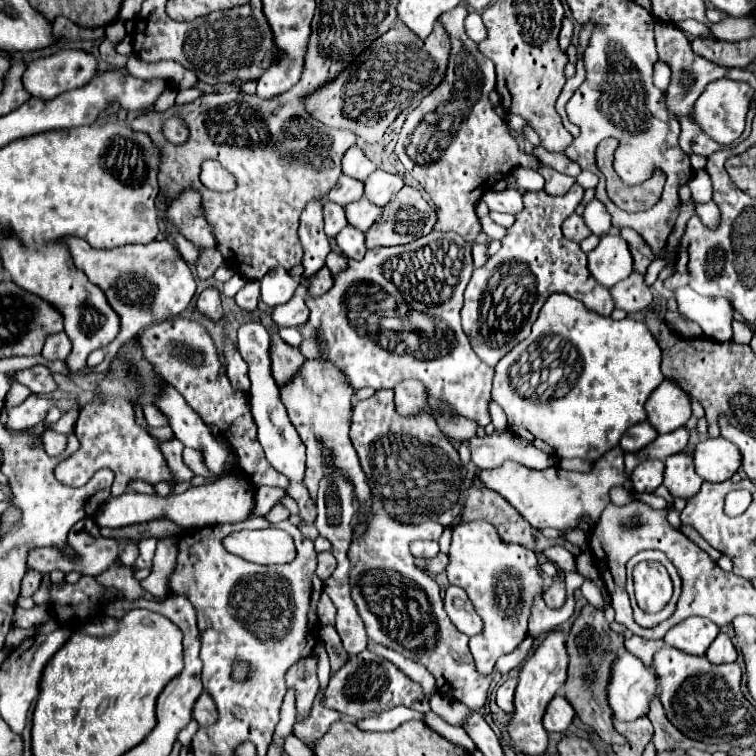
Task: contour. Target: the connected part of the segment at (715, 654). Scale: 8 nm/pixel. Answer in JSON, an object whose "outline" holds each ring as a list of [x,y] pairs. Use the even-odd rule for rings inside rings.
{"outline":[[[725,633],[717,635],[717,639],[709,645],[709,651],[705,655],[711,663],[717,663],[717,665],[719,663],[733,663],[737,659],[737,651]]]}

